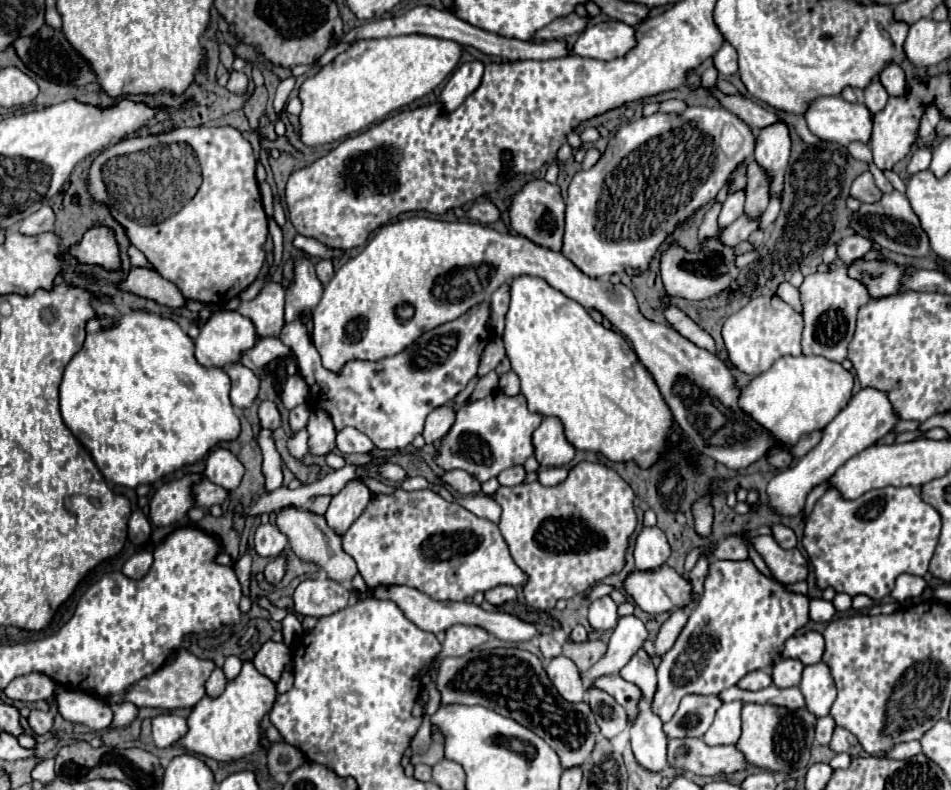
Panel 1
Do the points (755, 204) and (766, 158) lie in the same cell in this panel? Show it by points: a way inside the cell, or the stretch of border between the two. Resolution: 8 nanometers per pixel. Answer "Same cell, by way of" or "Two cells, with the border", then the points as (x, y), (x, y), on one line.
Two cells, with the border (753, 160), (757, 162), (757, 164), (759, 164), (759, 166), (765, 171), (765, 176), (767, 176), (767, 178), (769, 179), (768, 191), (770, 198)

